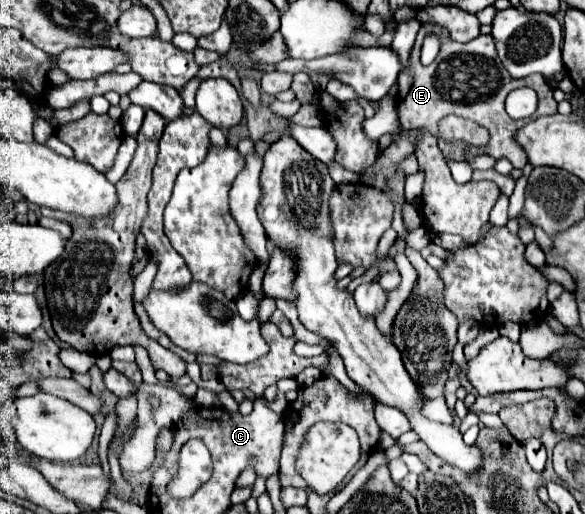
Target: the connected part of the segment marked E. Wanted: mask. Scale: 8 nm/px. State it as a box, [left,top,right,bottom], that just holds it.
[398,22,556,168]

